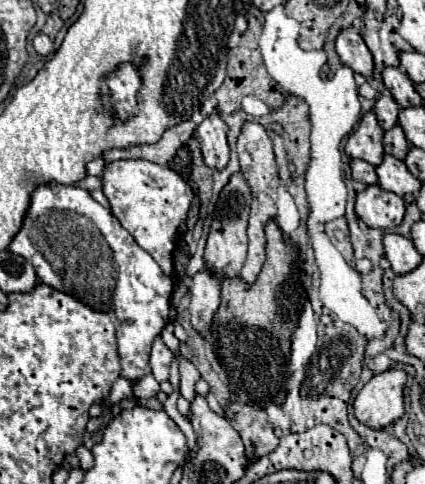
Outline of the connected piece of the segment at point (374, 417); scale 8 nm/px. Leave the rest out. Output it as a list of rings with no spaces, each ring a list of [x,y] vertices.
[[[390,368],[374,374],[354,400],[356,418],[370,428],[386,428],[404,414],[406,372]]]

